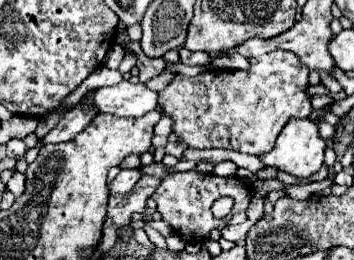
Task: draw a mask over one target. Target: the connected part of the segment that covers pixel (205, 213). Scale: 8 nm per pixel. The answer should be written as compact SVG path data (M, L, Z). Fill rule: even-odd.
M188 170L188 172L168 174L152 198L158 204L158 212L162 214L162 220L166 220L182 240L202 242L208 238L210 230L227 223L234 214L244 212L252 200L252 192L246 184L238 182L236 178L220 178L214 174L200 174L196 170ZM222 196L230 196L234 200L234 205L227 217L215 219L210 212L210 206Z

